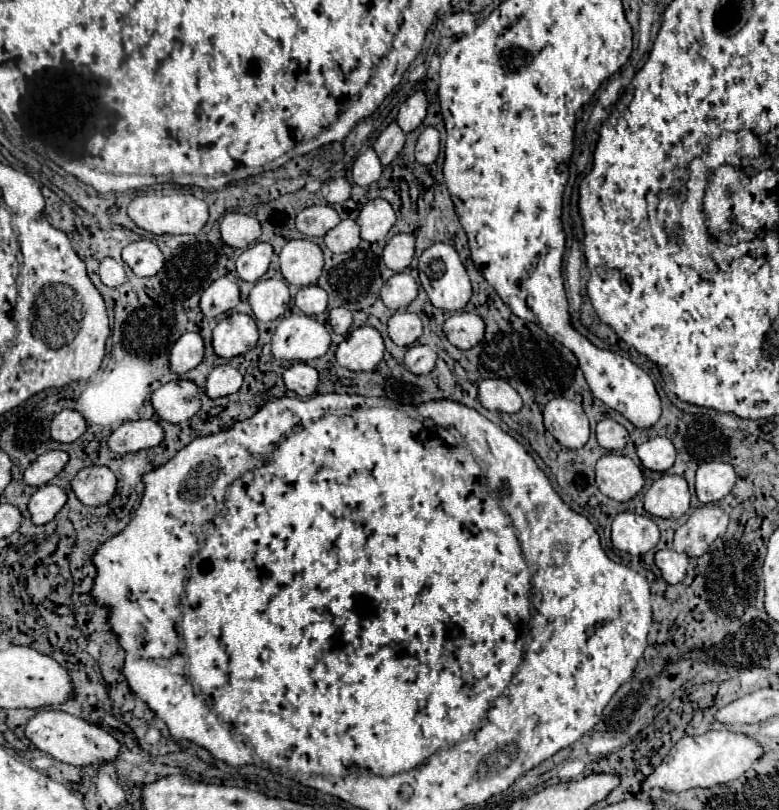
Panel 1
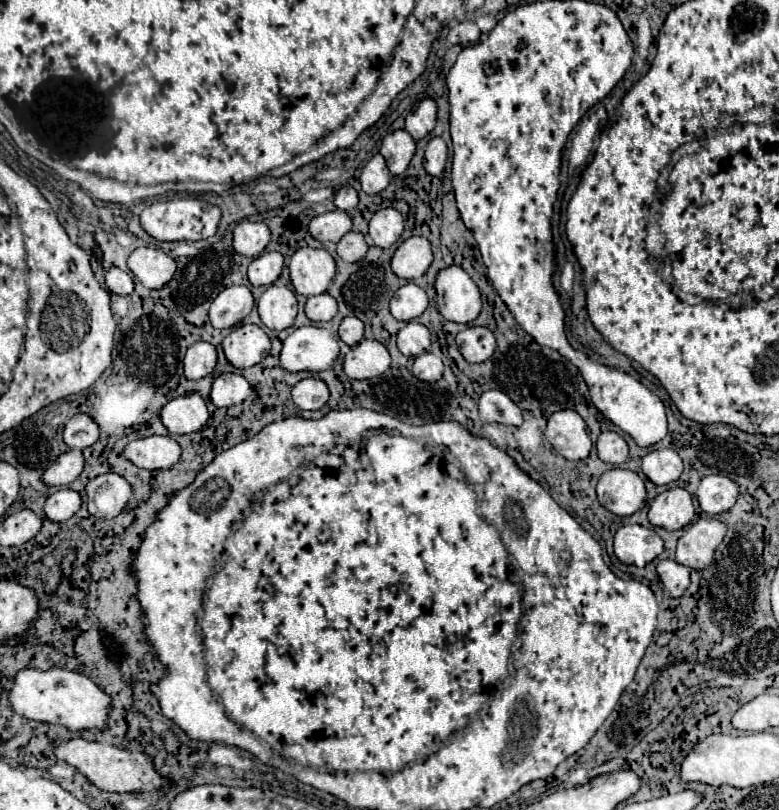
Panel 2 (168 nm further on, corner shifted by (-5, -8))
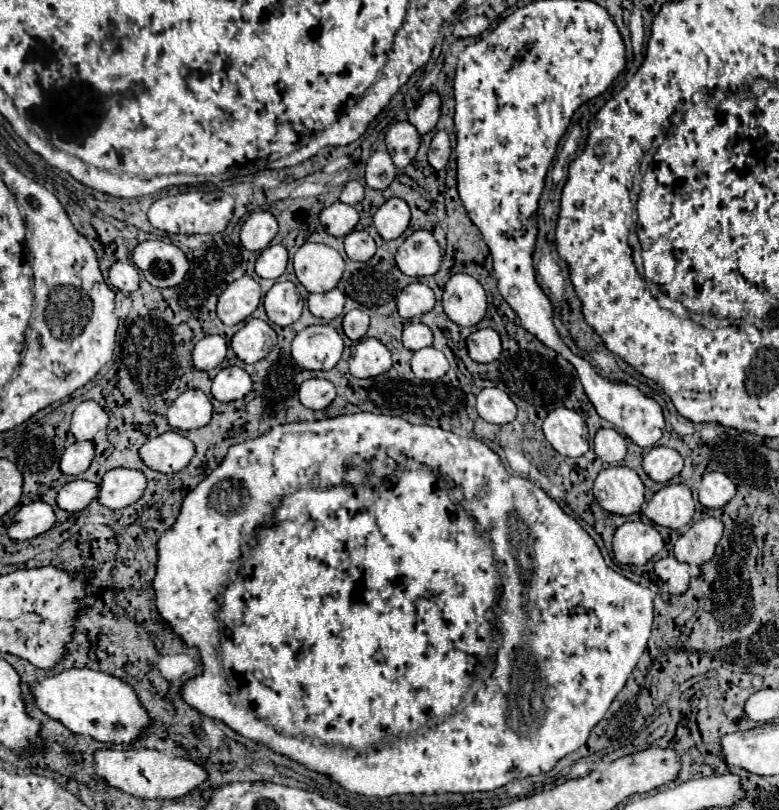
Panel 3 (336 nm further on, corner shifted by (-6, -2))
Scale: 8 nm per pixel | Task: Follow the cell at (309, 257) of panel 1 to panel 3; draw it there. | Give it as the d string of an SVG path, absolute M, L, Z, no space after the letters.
M304 243L294 255L294 271L310 293L326 293L342 279L344 259L328 245Z

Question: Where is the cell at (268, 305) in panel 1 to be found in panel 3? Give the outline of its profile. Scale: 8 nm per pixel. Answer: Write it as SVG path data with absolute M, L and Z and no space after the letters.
M278 281L264 297L264 307L272 323L292 325L302 315L302 295L292 281Z

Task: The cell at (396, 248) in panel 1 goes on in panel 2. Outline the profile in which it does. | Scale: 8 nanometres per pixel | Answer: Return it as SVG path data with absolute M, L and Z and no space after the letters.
M409 237L395 249L391 259L391 269L397 277L411 281L421 277L431 265L431 261L433 255L429 241L423 237Z

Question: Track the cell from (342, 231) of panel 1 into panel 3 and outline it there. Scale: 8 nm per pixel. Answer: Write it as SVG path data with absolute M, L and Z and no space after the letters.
M366 231L348 233L346 241L344 241L344 247L346 247L346 255L352 261L362 261L362 263L370 261L376 253L376 243Z

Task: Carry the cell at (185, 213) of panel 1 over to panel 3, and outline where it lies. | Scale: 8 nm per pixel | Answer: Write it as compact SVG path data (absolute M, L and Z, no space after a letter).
M190 191L190 193L180 193L174 197L162 197L156 203L152 203L148 211L150 223L166 233L222 233L232 219L234 213L234 199L228 193L200 193L200 191Z

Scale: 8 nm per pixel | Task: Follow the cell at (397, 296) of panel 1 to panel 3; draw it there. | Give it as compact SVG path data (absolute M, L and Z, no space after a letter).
M416 281L416 283L410 283L398 295L398 313L404 319L414 319L414 317L420 317L420 315L432 311L434 303L436 303L434 291L428 285Z

